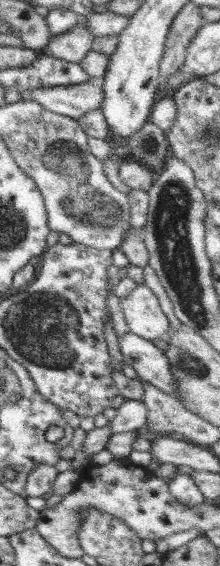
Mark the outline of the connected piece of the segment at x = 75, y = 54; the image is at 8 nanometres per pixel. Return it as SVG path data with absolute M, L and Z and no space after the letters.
M80 17L78 24L71 30L52 38L45 52L69 63L79 63L93 49L91 46L94 40L86 30L85 17Z

